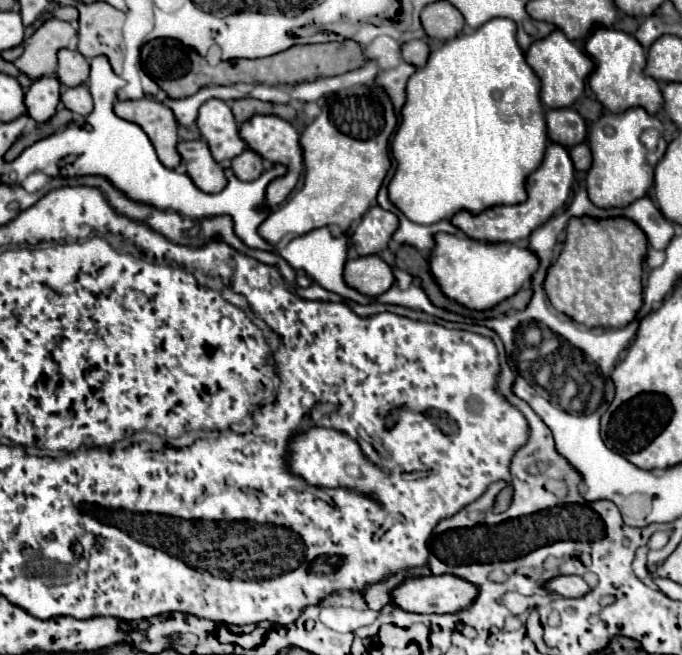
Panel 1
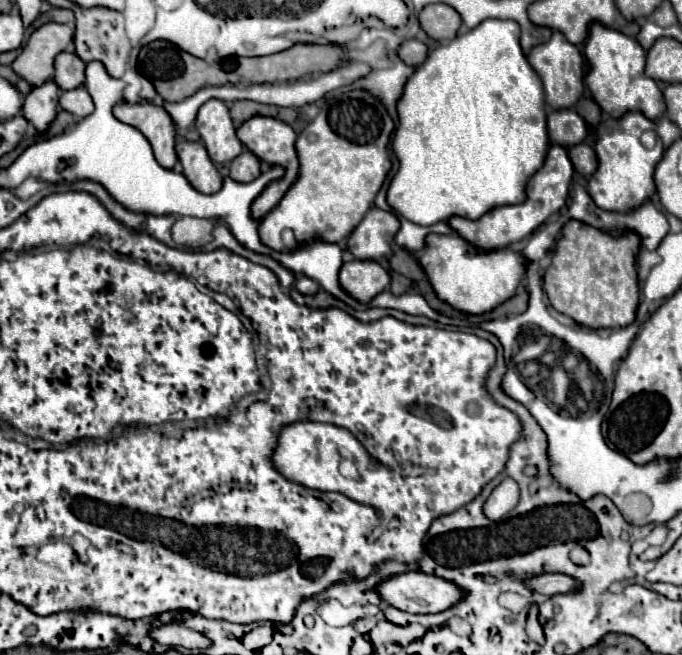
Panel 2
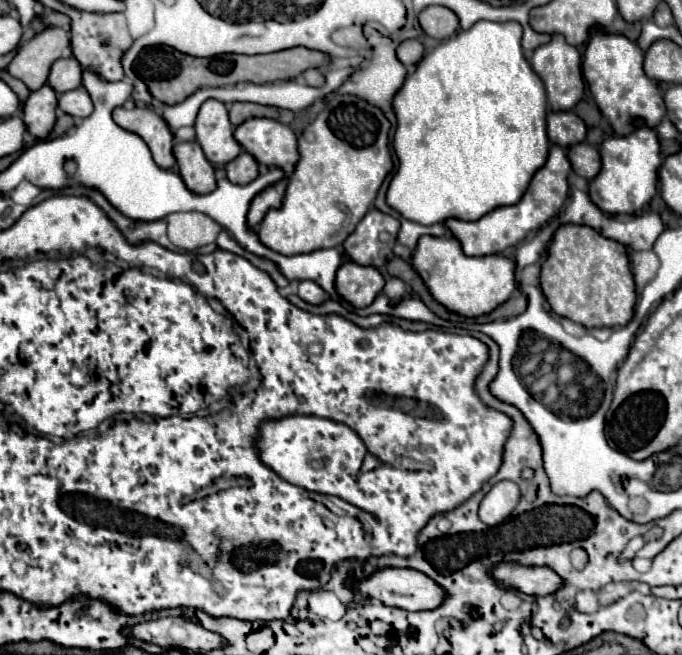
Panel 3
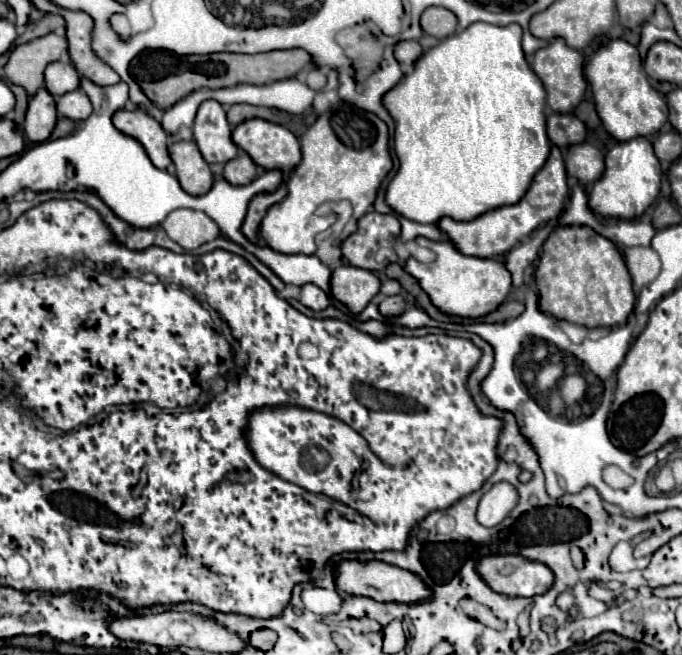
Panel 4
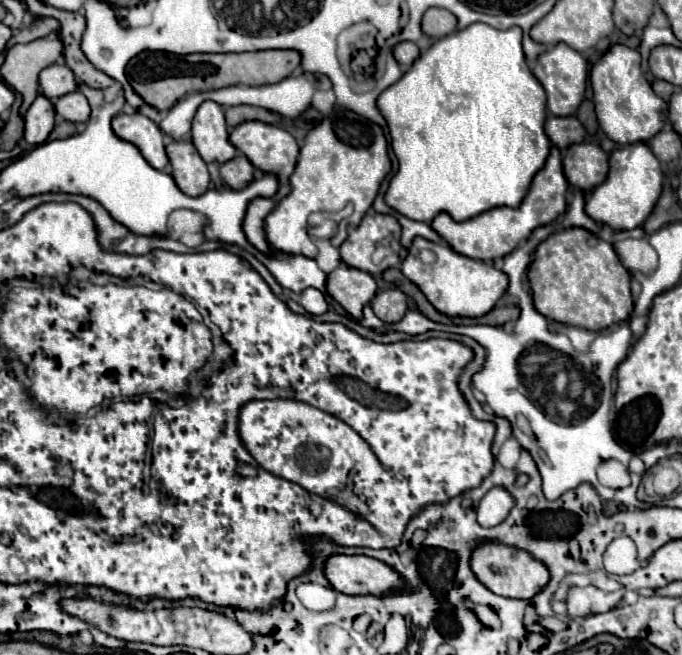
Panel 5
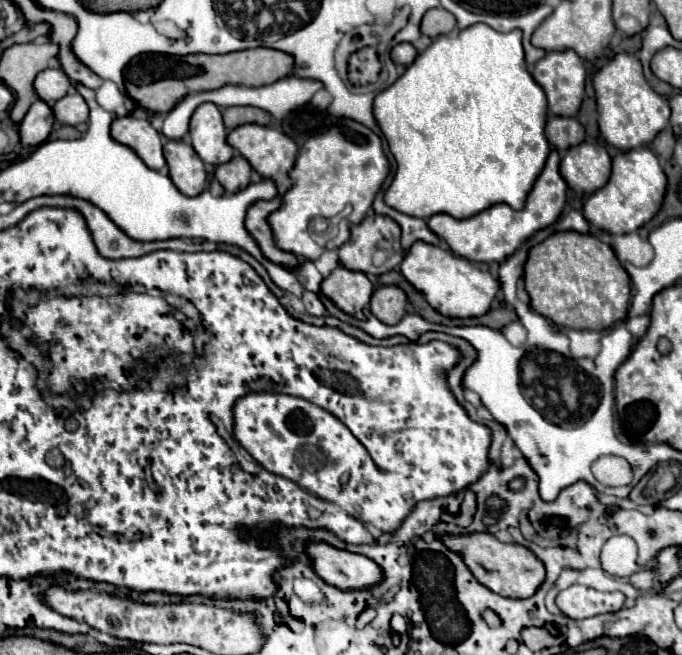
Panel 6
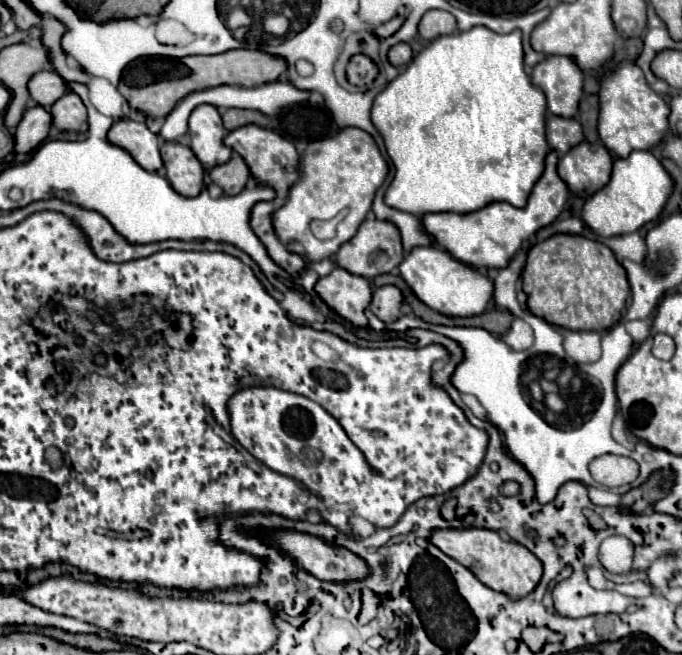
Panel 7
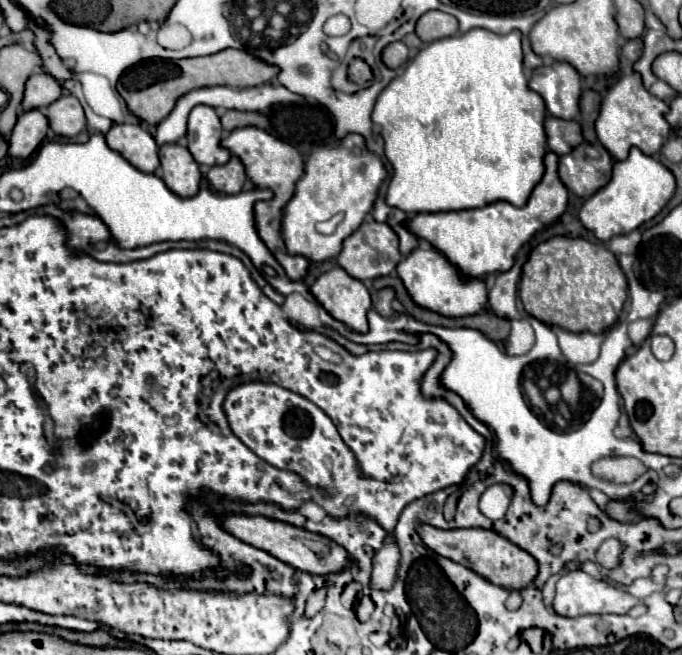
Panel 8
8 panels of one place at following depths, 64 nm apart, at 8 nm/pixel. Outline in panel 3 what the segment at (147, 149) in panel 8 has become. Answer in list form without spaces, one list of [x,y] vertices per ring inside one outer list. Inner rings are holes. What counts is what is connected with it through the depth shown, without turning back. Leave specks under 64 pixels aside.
[[[120,106],[112,112],[112,118],[120,128],[138,134],[148,144],[152,158],[160,168],[168,170],[176,164],[172,156],[172,132],[160,114],[150,108],[128,110]]]

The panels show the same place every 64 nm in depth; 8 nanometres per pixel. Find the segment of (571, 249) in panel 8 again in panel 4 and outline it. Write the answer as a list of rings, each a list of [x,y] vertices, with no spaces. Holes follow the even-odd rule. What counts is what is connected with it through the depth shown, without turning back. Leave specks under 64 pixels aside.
[[[560,226],[548,236],[534,282],[542,312],[586,328],[624,324],[634,310],[632,280],[620,250],[588,226]]]

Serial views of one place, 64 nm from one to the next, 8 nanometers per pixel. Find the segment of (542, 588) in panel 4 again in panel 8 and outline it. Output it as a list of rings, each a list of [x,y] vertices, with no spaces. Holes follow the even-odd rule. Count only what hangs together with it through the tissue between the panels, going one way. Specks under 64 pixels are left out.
[[[420,524],[420,528],[416,528],[416,532],[420,532],[422,544],[426,548],[430,548],[432,552],[436,552],[444,558],[450,558],[450,560],[478,572],[480,576],[484,576],[486,580],[490,580],[492,584],[498,584],[502,588],[522,590],[538,574],[538,564],[528,552],[524,552],[522,548],[518,548],[516,544],[498,536],[492,530],[482,530],[482,528],[440,530],[440,528],[434,528],[434,526],[428,526],[428,524]]]

